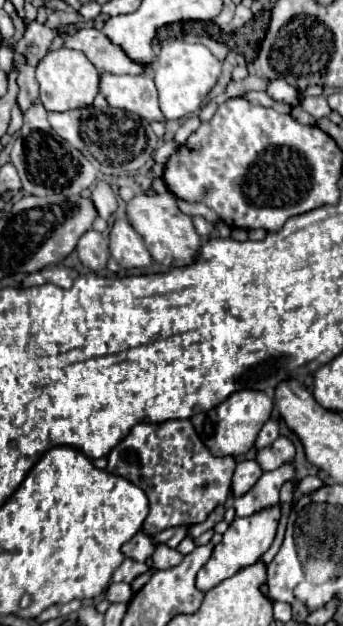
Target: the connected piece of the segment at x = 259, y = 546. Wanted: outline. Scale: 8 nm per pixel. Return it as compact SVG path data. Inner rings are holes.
M280 505L266 507L266 509L262 509L262 511L258 511L250 517L244 517L244 519L240 519L240 517L234 519L226 529L224 539L214 547L212 557L208 559L208 563L198 571L196 587L200 591L210 591L212 587L216 587L224 579L232 577L240 569L254 565L268 551L268 547L272 545L276 529L278 529L278 521L280 521Z

